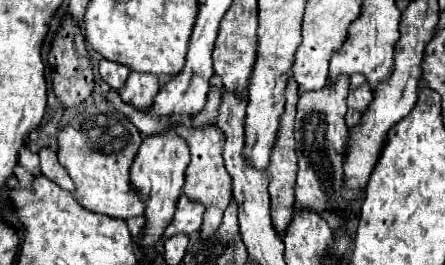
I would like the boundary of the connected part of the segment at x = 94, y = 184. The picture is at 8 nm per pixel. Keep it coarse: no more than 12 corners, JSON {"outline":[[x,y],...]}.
{"outline":[[92,100],[58,132],[86,210],[144,214],[130,184],[142,136]]}

